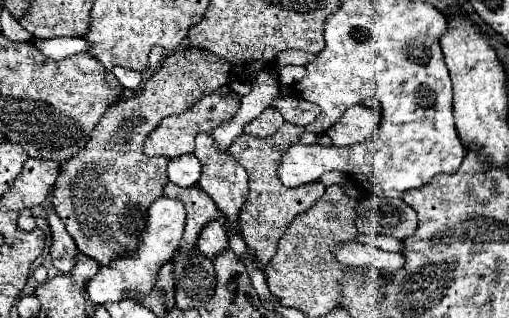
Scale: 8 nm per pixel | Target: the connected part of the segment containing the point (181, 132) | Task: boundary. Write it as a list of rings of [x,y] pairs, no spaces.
[[[217,90],[217,92],[201,98],[187,112],[165,118],[151,132],[151,136],[145,140],[145,154],[147,156],[167,156],[167,158],[179,158],[183,154],[191,154],[193,152],[193,146],[195,146],[195,136],[199,132],[211,132],[213,128],[221,126],[221,122],[227,122],[229,118],[233,118],[233,114],[237,112],[237,108],[239,108],[239,98],[237,96],[223,98],[221,92]]]

